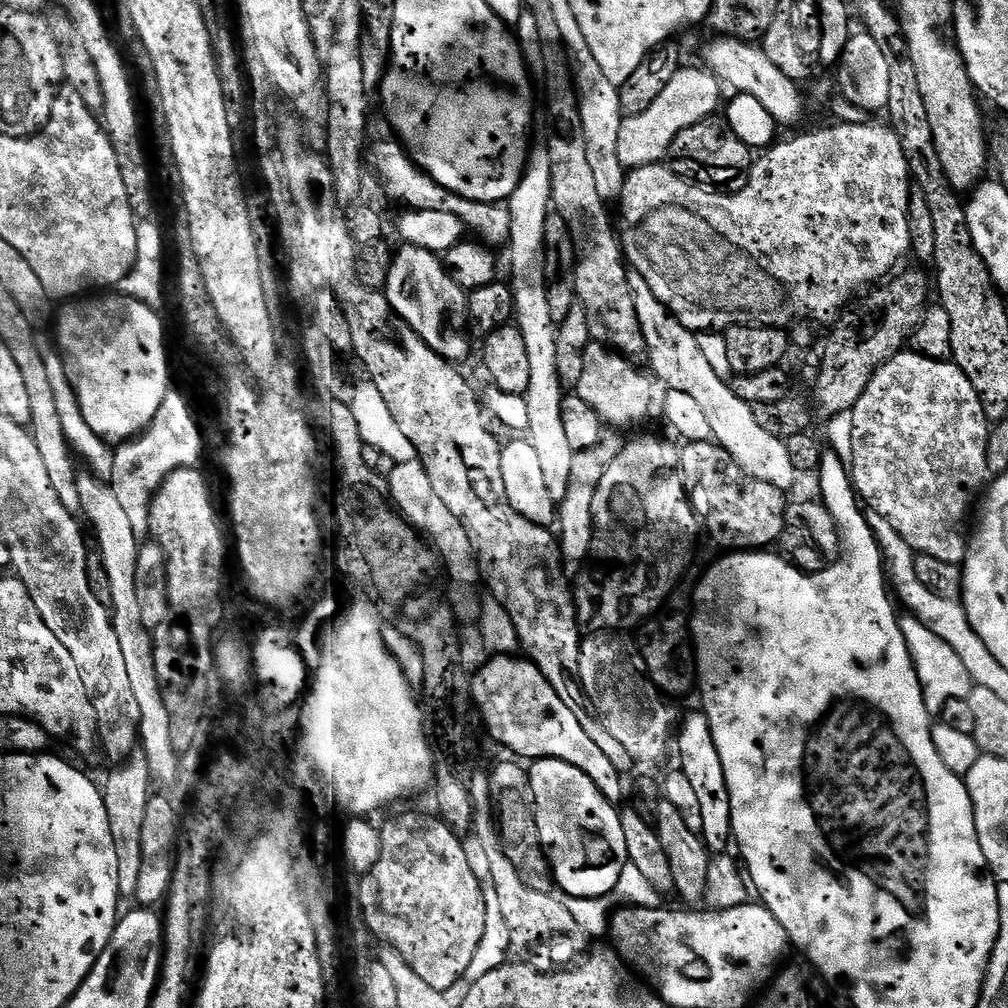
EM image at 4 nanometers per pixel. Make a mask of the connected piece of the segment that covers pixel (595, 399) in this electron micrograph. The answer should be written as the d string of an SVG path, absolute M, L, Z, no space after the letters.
M591 343L586 350L586 366L582 369L582 382L578 382L575 395L596 411L605 425L636 424L652 408L652 384L647 371L639 372L633 361L611 348Z

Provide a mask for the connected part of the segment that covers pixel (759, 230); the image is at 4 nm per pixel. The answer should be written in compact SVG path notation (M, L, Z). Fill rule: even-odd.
M883 123L881 124L882 125L836 124L833 126L833 128L822 129L821 132L808 132L805 134L805 136L796 136L793 138L793 140L782 141L783 139L781 139L779 142L773 143L771 147L769 147L763 154L755 157L752 169L750 170L750 178L746 182L746 186L743 190L741 190L741 192L733 192L731 194L726 192L718 192L711 188L702 188L698 184L691 184L689 180L684 180L678 174L674 174L674 170L670 170L667 163L664 162L631 169L631 171L625 175L624 189L622 190L622 194L620 195L618 201L618 207L620 207L620 216L618 212L618 235L620 237L620 247L624 249L624 258L627 267L631 269L631 271L642 274L642 278L646 278L646 286L650 286L650 290L654 290L654 298L658 298L658 302L665 304L666 307L672 311L674 315L676 315L678 322L682 322L682 326L686 326L691 330L691 332L697 334L709 330L727 330L733 328L735 324L761 324L767 328L787 329L789 326L795 325L797 321L812 322L808 320L817 320L818 323L825 324L825 326L831 325L833 321L835 321L837 317L839 317L841 313L843 313L845 309L849 307L850 301L848 301L848 299L855 294L856 288L865 287L864 289L867 289L869 286L883 281L885 277L887 277L889 273L893 271L891 268L894 267L904 255L907 257L912 251L912 247L910 246L910 222L908 221L908 207L910 206L910 198L912 197L912 193L914 191L914 181L908 174L906 154L902 154L902 142L898 138L898 134L895 130L893 130L893 128L891 128L891 126L885 126Z

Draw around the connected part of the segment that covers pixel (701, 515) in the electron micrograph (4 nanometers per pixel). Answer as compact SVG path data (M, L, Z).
M693 440L680 448L680 475L684 478L684 490L687 499L692 501L699 523L708 531L708 536L720 550L742 552L745 550L764 550L779 541L784 529L784 515L790 500L786 498L785 489L772 486L754 478L734 462L732 455L721 444L712 440Z

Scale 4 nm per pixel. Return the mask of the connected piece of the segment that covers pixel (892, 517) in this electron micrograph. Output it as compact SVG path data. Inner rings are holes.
M905 350L887 360L876 371L874 378L870 378L870 386L866 386L866 394L862 394L862 398L858 398L851 413L854 418L854 446L850 461L850 475L852 485L856 488L856 495L871 511L882 514L882 518L886 518L886 522L890 522L890 526L894 526L894 530L898 530L898 534L902 534L902 538L912 547L914 553L930 558L939 558L942 562L950 562L957 566L963 565L964 559L968 556L968 541L970 539L970 524L968 528L964 519L968 516L968 507L971 506L972 499L976 495L978 495L977 497L981 495L982 489L990 480L990 473L986 466L986 442L990 431L990 421L982 410L978 390L974 390L970 378L966 378L964 371L954 362L932 360L911 350Z

